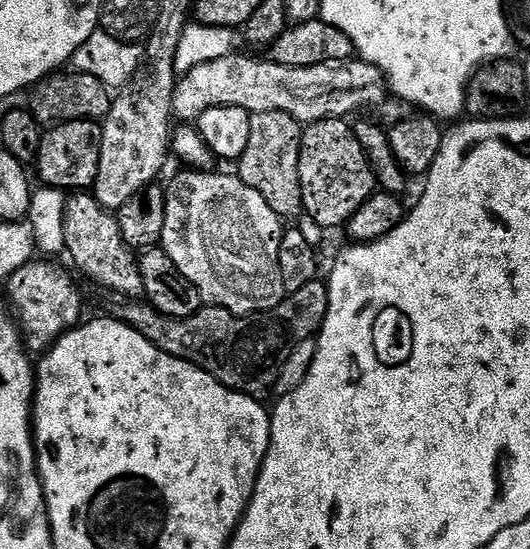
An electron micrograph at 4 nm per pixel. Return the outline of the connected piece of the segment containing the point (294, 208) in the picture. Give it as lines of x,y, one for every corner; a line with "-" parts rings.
256,112
250,117
252,130
248,134
248,147
236,161
236,175
243,180
279,218
303,215
300,190
300,146
303,125
283,112

